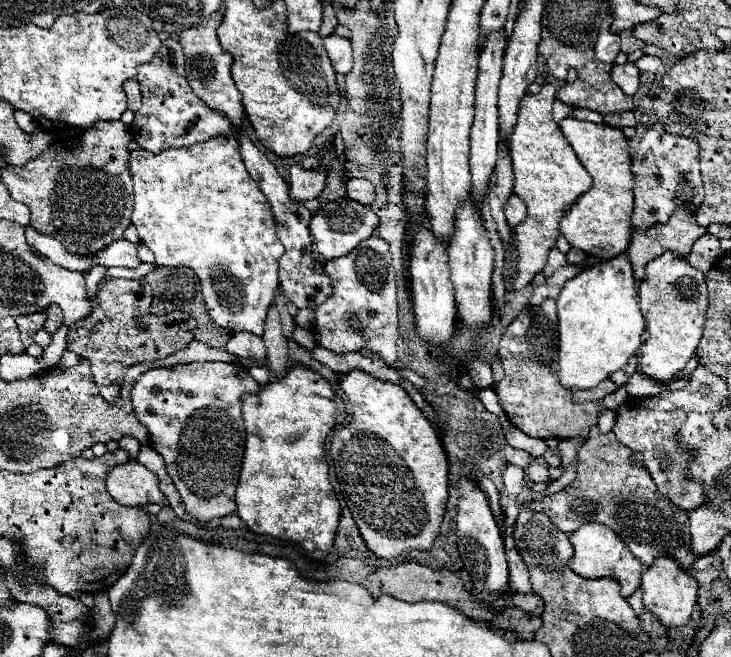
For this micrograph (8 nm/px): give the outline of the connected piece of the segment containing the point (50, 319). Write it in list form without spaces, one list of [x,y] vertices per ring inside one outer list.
[[[47,307],[45,313],[47,313],[47,321],[45,321],[43,327],[45,327],[49,333],[55,333],[55,331],[61,327],[61,323],[63,323],[61,309],[59,309],[59,307]]]

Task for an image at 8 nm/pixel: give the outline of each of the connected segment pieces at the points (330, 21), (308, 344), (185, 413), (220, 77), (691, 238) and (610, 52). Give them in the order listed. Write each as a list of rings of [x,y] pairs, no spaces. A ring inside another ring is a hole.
[[[323,1],[323,25],[319,29],[319,35],[327,37],[327,35],[331,35],[335,31],[335,27],[337,27],[335,9],[333,9],[333,5],[329,1]]]
[[[295,327],[295,331],[293,331],[293,339],[295,339],[299,345],[303,345],[305,349],[313,349],[313,347],[317,345],[313,333],[311,333],[309,329],[301,329],[301,327]]]
[[[189,363],[143,373],[131,401],[135,415],[149,429],[149,445],[163,459],[185,509],[197,519],[235,513],[235,489],[245,451],[241,395],[257,393],[259,383],[239,363]]]
[[[207,21],[203,25],[195,25],[189,29],[183,29],[179,33],[179,43],[185,53],[185,69],[187,69],[187,81],[193,89],[193,93],[211,109],[223,113],[235,129],[241,129],[241,121],[245,119],[245,109],[241,103],[241,93],[237,91],[229,69],[233,63],[233,57],[221,49],[217,41],[217,27],[221,21]]]
[[[677,207],[667,223],[657,223],[653,227],[649,227],[647,231],[635,229],[633,231],[633,241],[631,241],[629,249],[627,249],[627,255],[629,255],[631,265],[635,269],[635,277],[641,281],[645,277],[645,265],[651,259],[663,255],[665,251],[673,251],[675,255],[689,255],[691,245],[705,233],[705,229],[707,227],[703,227],[703,225],[699,225],[695,221],[695,213],[691,213],[691,209],[685,209],[685,207]]]
[[[605,17],[595,45],[595,55],[605,63],[613,63],[617,53],[619,53],[619,35],[611,33],[611,17]]]

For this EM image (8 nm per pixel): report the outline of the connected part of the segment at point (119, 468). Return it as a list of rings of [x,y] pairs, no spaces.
[[[131,459],[127,463],[115,465],[105,483],[109,495],[121,505],[141,507],[147,503],[159,503],[163,499],[163,493],[157,485],[157,475]]]

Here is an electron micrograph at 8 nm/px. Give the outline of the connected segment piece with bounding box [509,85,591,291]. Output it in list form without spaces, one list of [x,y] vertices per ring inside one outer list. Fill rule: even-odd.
[[[543,85],[537,95],[525,95],[519,103],[517,125],[513,129],[509,149],[513,157],[515,171],[515,195],[519,195],[527,205],[527,217],[513,229],[515,247],[515,275],[513,289],[523,289],[533,281],[537,273],[543,271],[549,251],[555,247],[559,237],[559,221],[571,209],[571,205],[591,189],[591,175],[577,161],[571,145],[563,139],[559,125],[551,117],[551,107],[555,101],[555,87]]]

